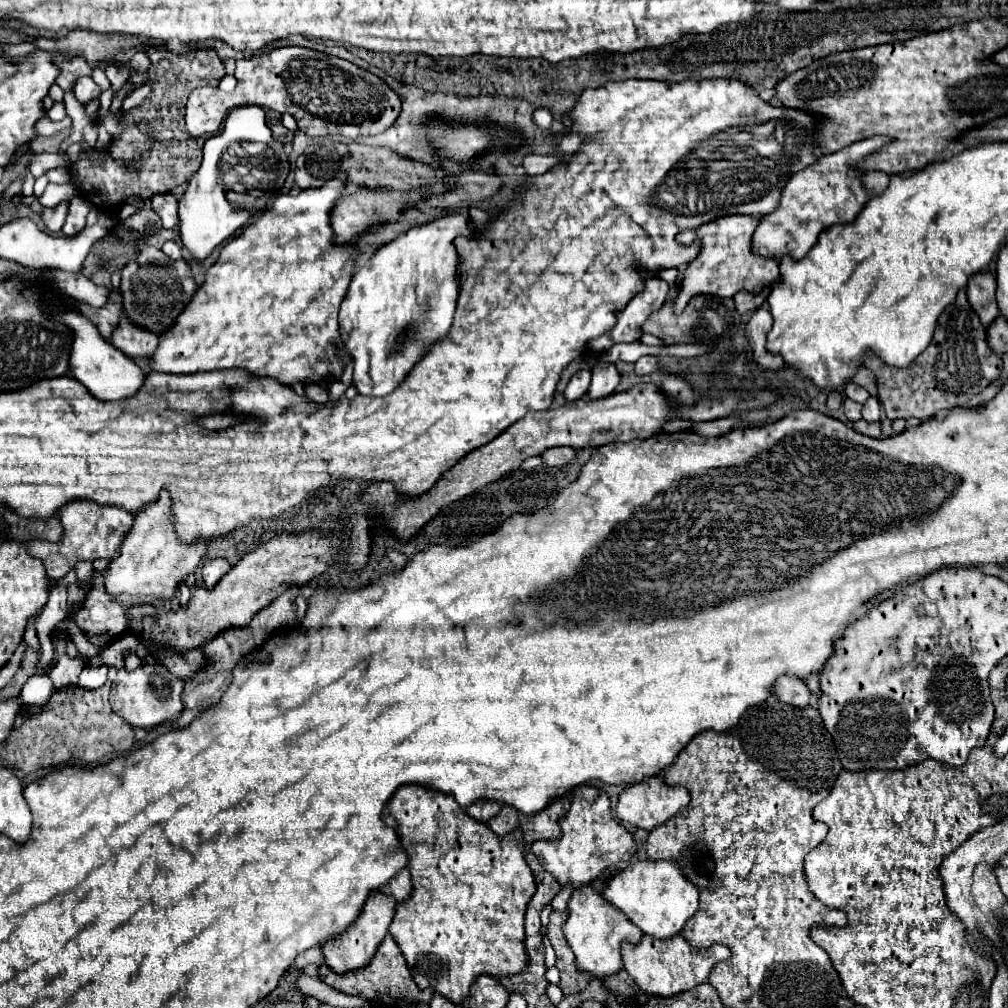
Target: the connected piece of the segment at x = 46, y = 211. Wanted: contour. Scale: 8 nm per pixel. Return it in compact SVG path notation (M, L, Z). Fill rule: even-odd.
M61 203L53 208L44 208L41 217L48 231L59 233L67 217L67 203Z

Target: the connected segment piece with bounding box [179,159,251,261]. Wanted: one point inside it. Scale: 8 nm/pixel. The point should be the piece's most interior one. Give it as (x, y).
(207, 219)

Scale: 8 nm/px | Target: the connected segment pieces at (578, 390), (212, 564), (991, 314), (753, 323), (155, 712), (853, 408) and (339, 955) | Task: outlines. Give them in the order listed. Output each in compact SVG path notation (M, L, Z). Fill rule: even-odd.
M589 369L577 371L577 373L571 377L571 381L569 381L569 385L567 385L565 393L563 393L565 399L567 399L567 401L577 401L577 399L581 399L581 397L585 395L589 383L591 383L591 371L589 371Z
M225 559L205 561L205 565L203 565L203 583L205 583L205 587L207 587L207 589L213 587L229 569L231 569L231 565L229 565L229 561L225 561Z
M975 273L969 277L967 299L985 327L989 327L991 321L999 315L999 309L995 303L995 289L997 285L995 285L993 273Z
M757 309L753 313L753 317L749 319L747 327L745 327L745 335L751 343L751 351L753 351L753 359L765 367L765 369L779 369L783 365L783 359L779 355L769 355L765 349L765 335L771 329L771 313L767 309Z
M145 663L135 671L119 671L119 677L113 681L111 695L115 701L117 699L121 701L121 705L113 703L117 707L115 713L119 713L129 725L151 729L163 721L175 719L179 715L179 711L183 709L181 691L183 691L183 681L179 677L175 677L163 665Z
M845 399L843 401L843 409L845 409L845 417L849 421L859 421L861 419L861 405L851 401L851 399Z
M373 891L373 895L369 895L361 915L357 917L357 921L345 933L341 933L337 939L333 939L321 947L323 955L325 955L325 963L335 973L349 973L349 971L365 967L373 959L373 953L377 953L377 947L385 939L387 927L395 915L395 907L397 907L397 901L393 897L383 895L381 891Z

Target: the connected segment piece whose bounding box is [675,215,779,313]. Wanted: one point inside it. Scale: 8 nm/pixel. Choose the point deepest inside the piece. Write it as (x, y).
(726, 264)

